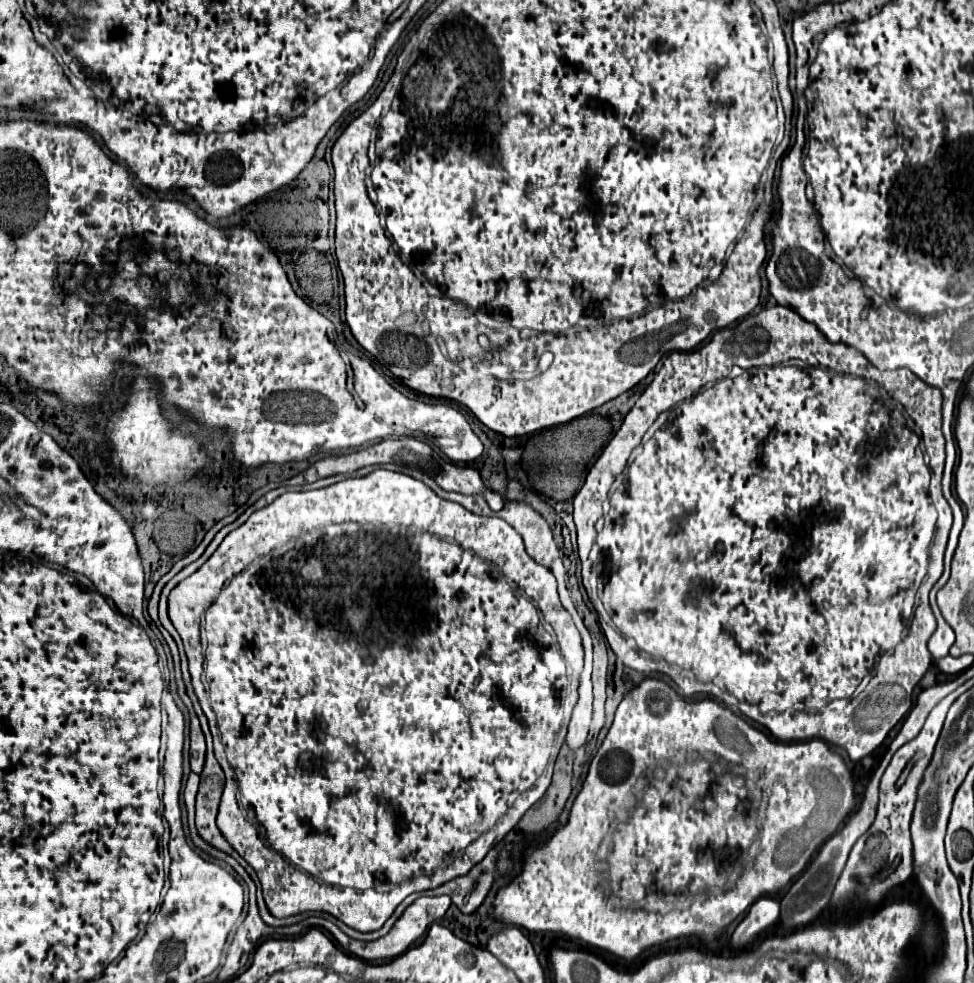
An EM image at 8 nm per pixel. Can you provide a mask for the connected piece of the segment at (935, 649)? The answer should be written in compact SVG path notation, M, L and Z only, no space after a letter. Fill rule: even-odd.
M934 608L934 614L936 614L936 620L938 620L938 628L936 628L936 632L932 634L932 638L928 642L928 650L932 652L934 660L940 660L942 656L948 656L948 650L954 644L954 630L942 618L942 614L938 614L936 608Z

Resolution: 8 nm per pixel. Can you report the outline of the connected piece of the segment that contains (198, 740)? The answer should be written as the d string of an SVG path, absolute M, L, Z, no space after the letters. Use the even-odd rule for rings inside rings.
M190 726L190 766L192 772L200 774L204 768L204 756L206 756L206 742L200 726Z

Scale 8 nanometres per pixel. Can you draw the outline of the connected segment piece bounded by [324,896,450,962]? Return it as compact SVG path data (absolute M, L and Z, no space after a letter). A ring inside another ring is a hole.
M424 896L424 898L418 898L416 902L412 902L412 904L404 910L404 914L396 920L394 928L392 928L384 938L378 938L378 940L374 940L374 942L354 940L354 938L346 936L340 928L336 928L336 926L330 924L330 922L324 922L324 930L328 930L348 954L354 954L354 956L358 956L358 958L362 958L362 960L366 960L366 962L372 962L372 960L388 960L388 958L396 958L396 956L400 956L400 954L404 954L404 952L426 932L426 928L428 928L430 924L434 924L436 920L440 920L440 918L446 914L448 906L450 906L450 896L436 896L436 898L426 898L426 896Z

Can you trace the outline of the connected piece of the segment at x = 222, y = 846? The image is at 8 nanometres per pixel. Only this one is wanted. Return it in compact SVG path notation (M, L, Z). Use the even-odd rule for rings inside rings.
M208 762L204 772L200 774L200 790L196 796L196 830L206 840L210 846L226 852L228 856L234 856L250 874L254 872L238 854L234 848L228 846L224 836L220 834L216 826L216 814L218 814L218 804L222 796L222 786L224 786L224 772L220 770L218 762Z

